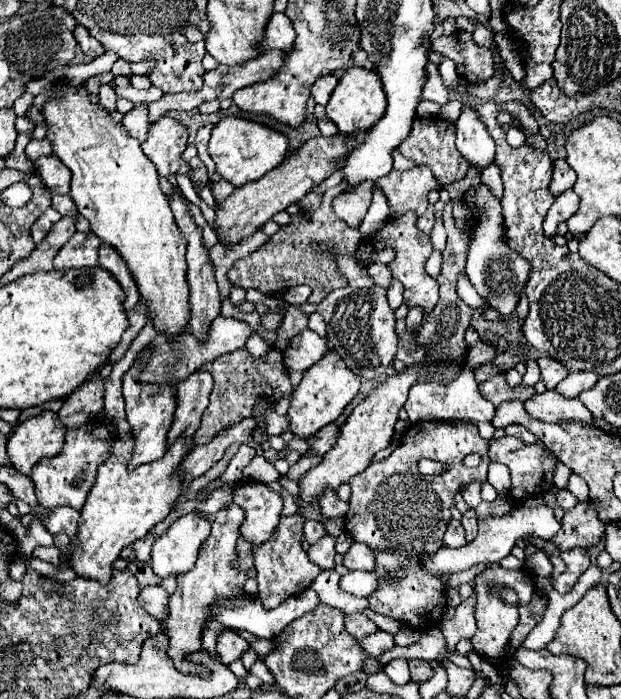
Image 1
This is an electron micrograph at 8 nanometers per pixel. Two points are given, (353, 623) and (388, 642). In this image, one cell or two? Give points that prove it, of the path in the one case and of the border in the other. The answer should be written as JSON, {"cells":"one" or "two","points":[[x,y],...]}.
{"cells":"two","points":[[360,641],[363,638],[365,638],[365,636],[370,636],[371,634],[374,634],[375,632],[378,632],[380,630]]}

